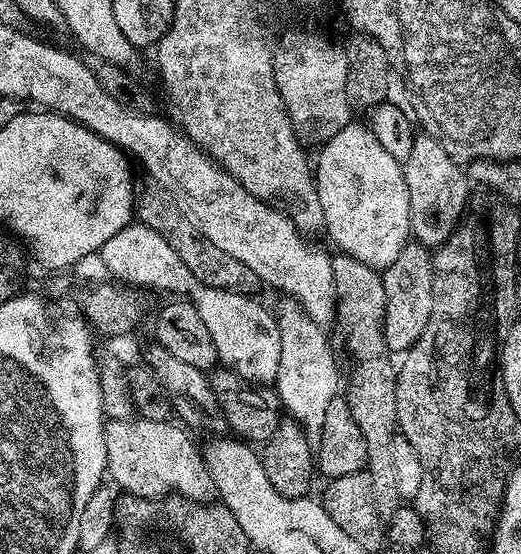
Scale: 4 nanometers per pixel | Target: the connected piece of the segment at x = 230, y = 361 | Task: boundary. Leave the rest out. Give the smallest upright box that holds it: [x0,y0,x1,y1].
[97,222,280,385]

